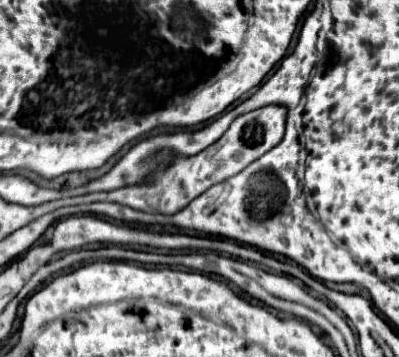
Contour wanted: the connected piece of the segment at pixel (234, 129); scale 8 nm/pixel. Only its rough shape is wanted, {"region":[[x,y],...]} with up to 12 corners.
{"region":[[287,109],[243,113],[151,185],[121,187],[29,209],[27,223],[65,205],[113,201],[177,213],[283,139]]}

